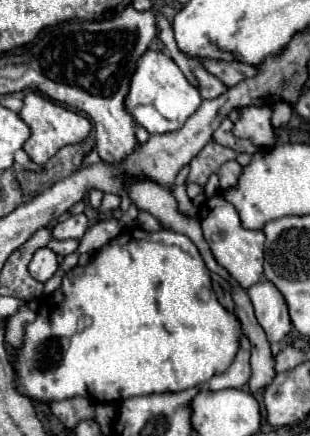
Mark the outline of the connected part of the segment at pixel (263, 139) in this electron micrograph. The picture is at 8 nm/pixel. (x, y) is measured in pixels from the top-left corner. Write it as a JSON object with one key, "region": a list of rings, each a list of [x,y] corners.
{"region":[[[247,106],[241,110],[239,122],[233,126],[237,138],[251,140],[257,148],[269,148],[277,142],[277,134],[271,126],[271,108],[269,106]]]}

